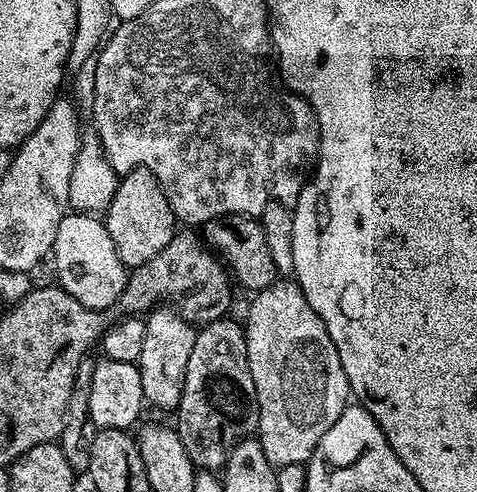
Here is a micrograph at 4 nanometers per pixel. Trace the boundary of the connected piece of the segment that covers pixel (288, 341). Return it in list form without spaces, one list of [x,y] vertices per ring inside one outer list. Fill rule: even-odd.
[[[276,279],[250,299],[245,331],[249,374],[257,386],[259,445],[276,470],[290,464],[306,465],[321,434],[341,418],[352,399],[341,354],[294,279]]]

